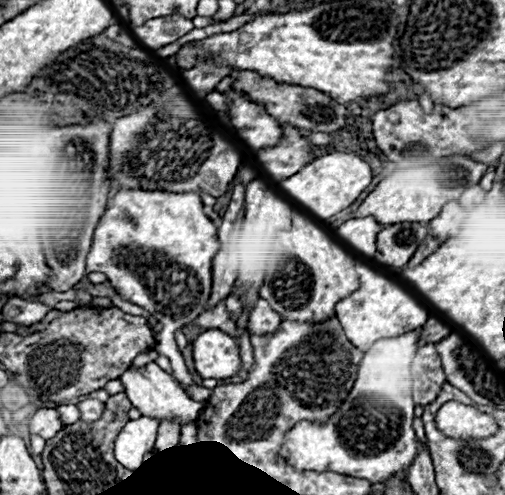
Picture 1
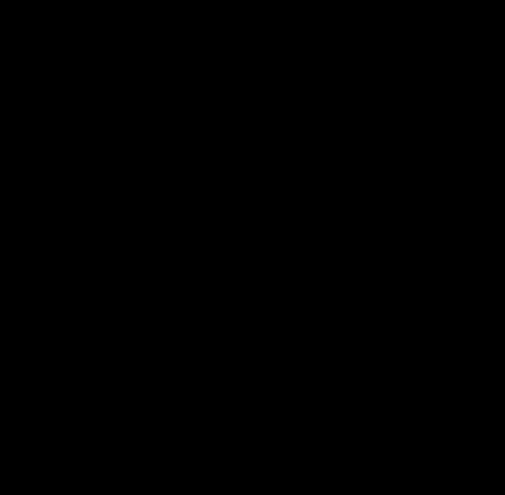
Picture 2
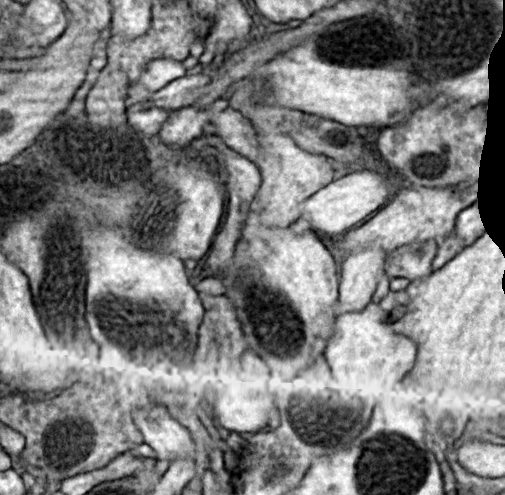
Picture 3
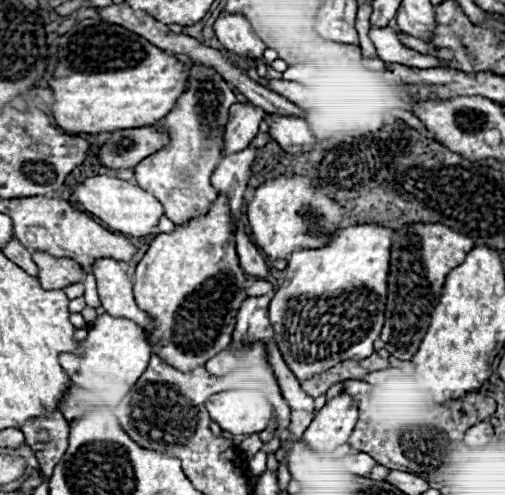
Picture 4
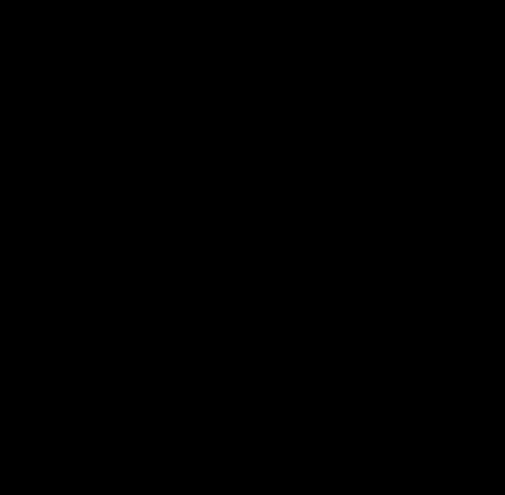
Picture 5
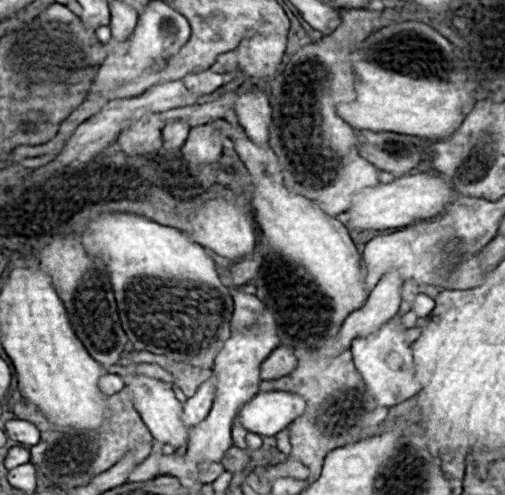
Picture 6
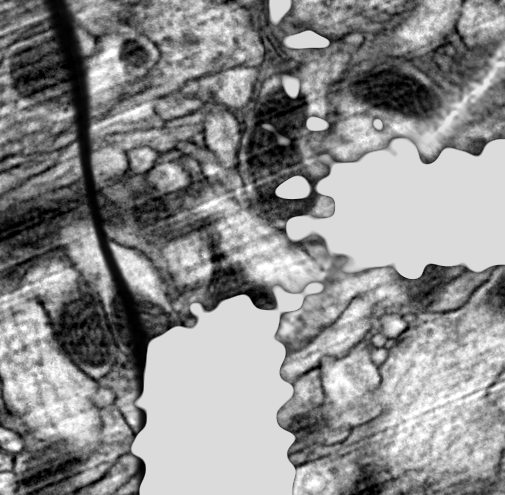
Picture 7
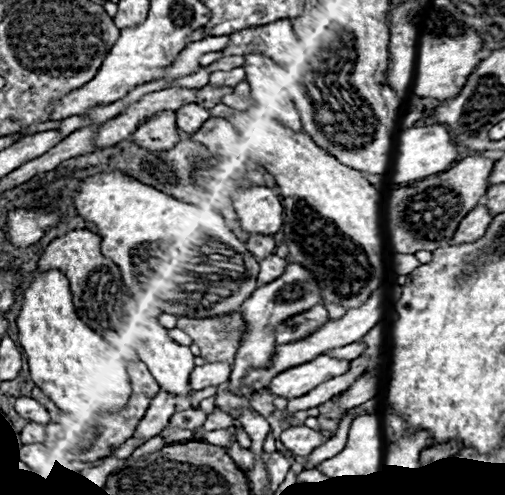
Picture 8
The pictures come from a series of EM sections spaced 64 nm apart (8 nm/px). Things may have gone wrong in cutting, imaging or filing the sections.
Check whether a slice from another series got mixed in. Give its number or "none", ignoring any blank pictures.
none

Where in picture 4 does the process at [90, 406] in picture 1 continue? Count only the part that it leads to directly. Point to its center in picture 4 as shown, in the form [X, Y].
[360, 464]

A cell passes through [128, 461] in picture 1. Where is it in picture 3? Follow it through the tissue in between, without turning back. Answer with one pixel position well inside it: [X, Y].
[181, 472]

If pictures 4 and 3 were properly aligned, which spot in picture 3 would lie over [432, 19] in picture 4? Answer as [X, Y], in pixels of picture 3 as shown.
[34, 21]

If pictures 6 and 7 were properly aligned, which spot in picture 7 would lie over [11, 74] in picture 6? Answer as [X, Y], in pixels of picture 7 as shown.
[17, 81]

